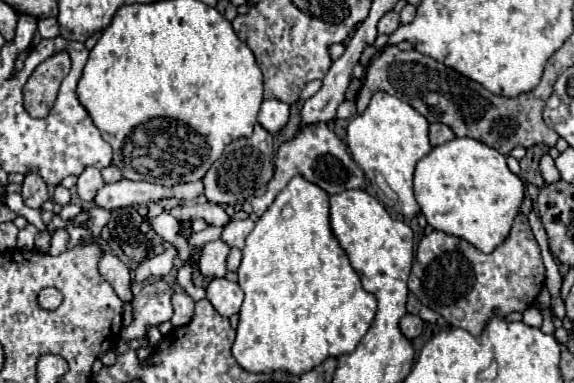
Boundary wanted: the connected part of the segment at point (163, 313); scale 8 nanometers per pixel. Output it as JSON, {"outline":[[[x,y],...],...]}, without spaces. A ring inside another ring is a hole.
{"outline":[[[164,280],[146,284],[130,302],[132,304],[132,324],[124,328],[128,340],[144,338],[148,328],[160,326],[172,318],[172,290]]]}

